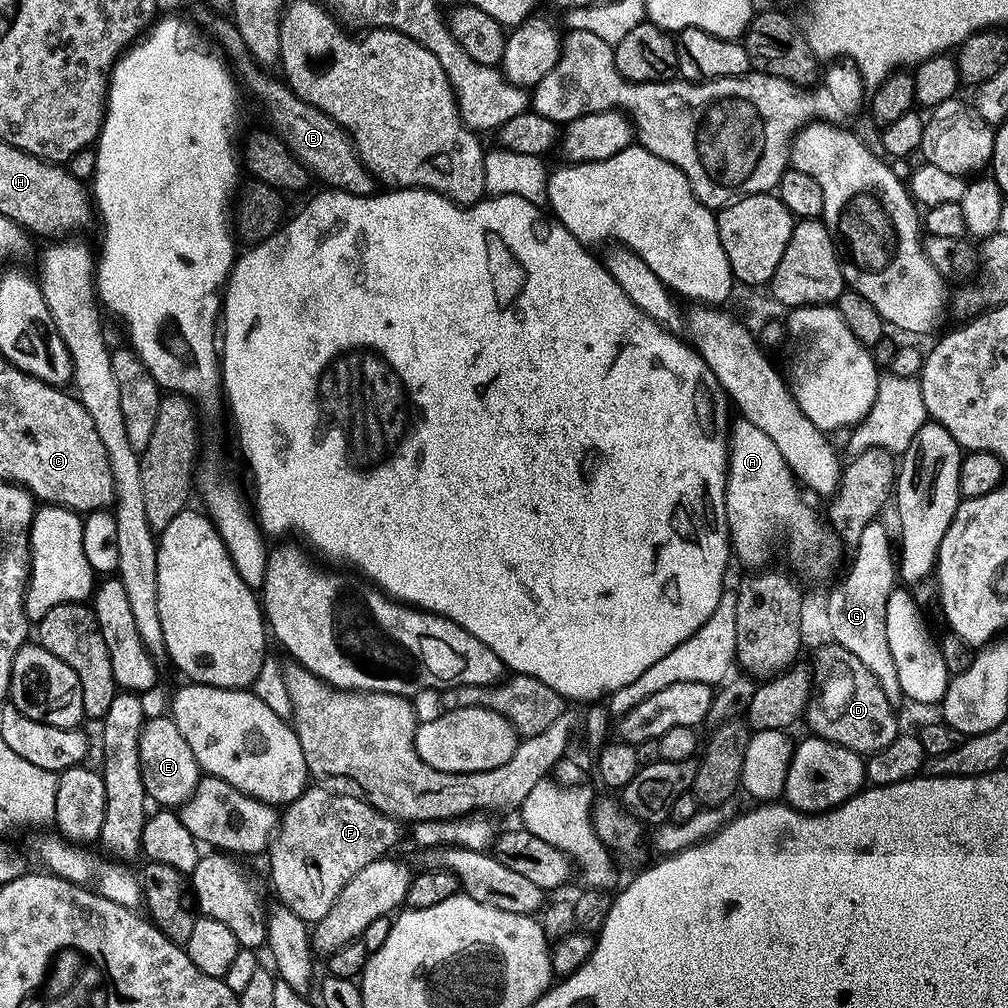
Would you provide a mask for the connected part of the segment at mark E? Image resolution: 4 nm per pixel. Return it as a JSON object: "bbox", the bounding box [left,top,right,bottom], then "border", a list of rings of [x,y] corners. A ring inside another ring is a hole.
{"bbox":[140,714,202,806],"border":[[[168,714],[156,716],[153,720],[152,717],[145,719],[140,737],[140,765],[144,771],[144,790],[149,801],[156,806],[179,806],[187,802],[202,775],[199,762],[190,746],[186,746],[186,738],[182,738],[178,726]]]}

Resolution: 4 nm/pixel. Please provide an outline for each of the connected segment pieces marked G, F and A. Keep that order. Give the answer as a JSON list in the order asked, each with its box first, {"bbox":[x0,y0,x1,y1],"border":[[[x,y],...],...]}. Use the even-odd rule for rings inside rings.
[{"bbox":[828,534,901,706],"border":[[[865,534],[859,544],[855,545],[856,557],[852,560],[852,569],[844,576],[844,581],[828,596],[828,632],[833,641],[842,647],[882,686],[882,694],[893,706],[901,703],[898,686],[898,670],[894,666],[894,657],[890,654],[890,645],[886,642],[886,601],[892,589],[898,584],[898,564],[884,547],[888,540],[884,536],[872,537]]]},{"bbox":[266,786,401,922],"border":[[[309,786],[279,813],[272,842],[266,849],[268,876],[280,899],[277,901],[305,922],[322,919],[342,888],[354,878],[354,874],[375,860],[387,857],[388,851],[395,846],[400,836],[401,825],[393,817],[380,812],[359,795],[356,796],[343,796],[340,792],[327,792],[324,788]]]},{"bbox":[722,418,836,576],"border":[[[743,418],[731,421],[728,437],[728,477],[724,487],[722,516],[730,537],[730,548],[744,564],[760,566],[768,556],[768,547],[781,532],[788,539],[788,556],[812,576],[820,576],[836,556],[830,552],[833,533],[829,525],[799,496],[801,485],[782,458],[774,441]]]}]

